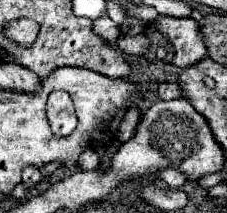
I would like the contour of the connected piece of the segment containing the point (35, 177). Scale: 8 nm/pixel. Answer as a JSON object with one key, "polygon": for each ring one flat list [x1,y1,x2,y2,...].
{"polygon":[[25,168,25,172,23,172,23,184,27,188,37,186,41,180,43,180,43,176,41,176,41,172,37,168]]}

